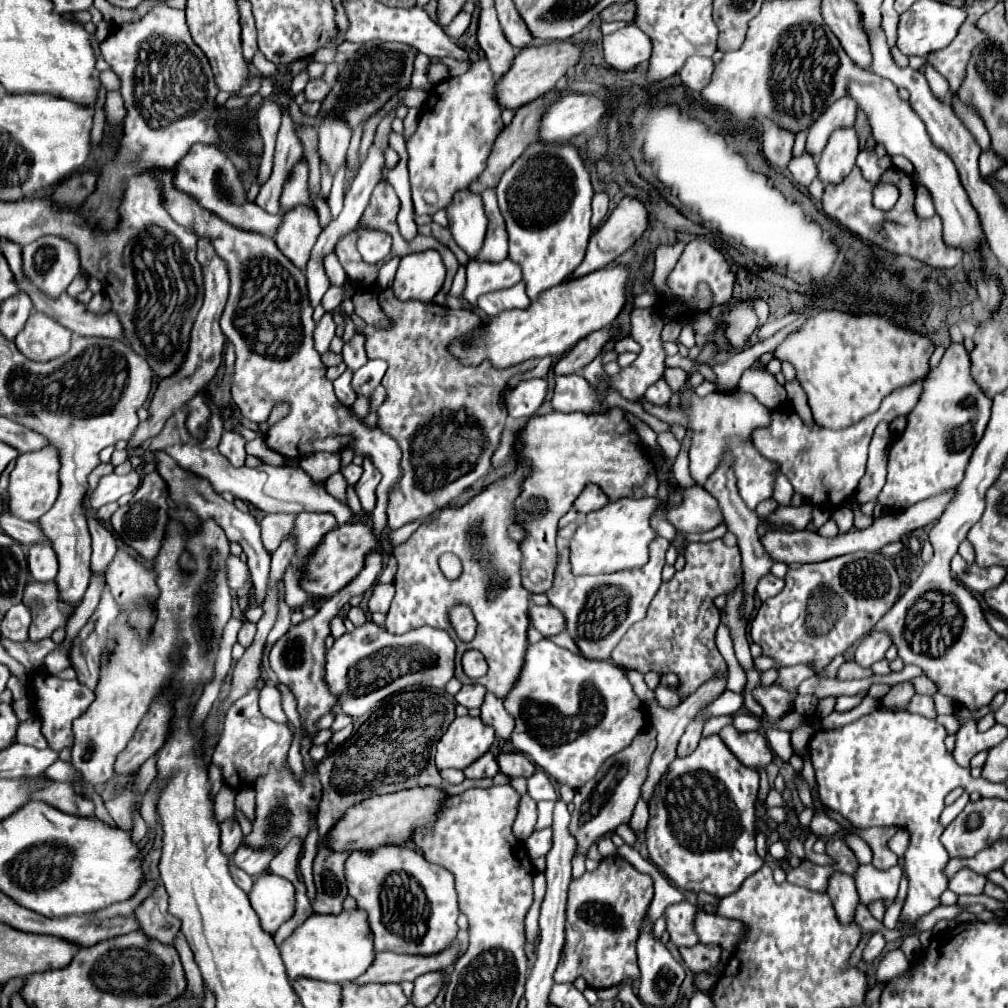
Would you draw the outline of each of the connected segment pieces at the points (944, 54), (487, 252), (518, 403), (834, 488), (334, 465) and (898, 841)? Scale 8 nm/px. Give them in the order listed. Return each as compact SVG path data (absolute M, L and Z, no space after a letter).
M965 19L965 25L961 25L949 47L929 53L927 61L951 83L951 91L959 89L961 81L965 79L965 67L971 59L971 53L979 43L985 41L985 37L987 33L975 27L975 19Z
M487 189L485 193L481 193L483 197L483 205L485 205L485 213L489 219L489 227L487 227L487 237L485 237L485 245L481 249L481 253L477 255L477 261L493 261L499 263L507 257L507 231L505 231L505 221L499 213L497 207L497 195L495 189Z
M529 379L521 381L511 393L507 393L507 409L509 415L515 419L529 419L537 413L537 409L543 405L549 391L547 379Z
M921 381L909 387L897 389L893 395L885 397L879 411L863 417L861 423L855 423L853 427L843 431L829 431L819 425L807 427L797 413L787 409L771 411L771 425L767 429L757 429L757 433L753 433L753 443L763 457L779 465L781 473L789 479L795 493L801 493L809 503L815 503L815 505L821 505L821 503L829 505L833 495L833 507L839 507L853 497L859 485L859 479L865 475L867 447L871 441L873 429L881 421L891 423L893 419L909 413L909 409L913 409L913 405L917 403L917 397L921 395L921 389L923 389Z
M320 451L309 455L309 457L299 459L299 463L301 463L301 469L311 475L311 479L325 483L333 473L339 471L341 457L333 455L333 453Z
M899 829L889 841L889 849L901 857L907 851L907 847L909 847L909 833L905 829Z

